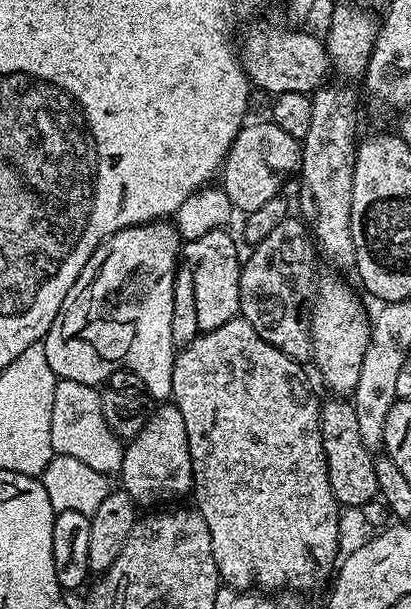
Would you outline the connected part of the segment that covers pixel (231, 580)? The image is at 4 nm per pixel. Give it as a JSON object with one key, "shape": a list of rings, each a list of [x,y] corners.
{"shape":[[[236,318],[225,322],[225,326],[217,326],[217,330],[209,330],[208,332],[200,332],[193,342],[189,342],[183,348],[178,349],[173,362],[173,382],[171,383],[170,399],[174,405],[179,408],[182,421],[185,422],[185,434],[188,435],[189,454],[192,456],[192,482],[193,495],[195,494],[194,507],[205,518],[205,526],[209,526],[209,534],[211,535],[211,545],[213,546],[213,562],[217,562],[217,570],[219,571],[219,579],[226,587],[238,588],[240,590],[299,590],[295,588],[311,588],[318,582],[319,576],[330,577],[333,569],[337,564],[339,552],[339,512],[341,513],[341,505],[339,500],[333,494],[333,486],[329,486],[329,470],[325,462],[325,450],[321,442],[321,426],[319,425],[319,409],[321,407],[320,397],[315,397],[311,393],[311,388],[307,385],[307,376],[303,373],[304,365],[298,360],[289,358],[285,354],[281,354],[281,350],[277,350],[273,346],[269,346],[269,342],[265,342],[265,338],[261,338],[261,334],[257,334],[257,330],[253,330],[253,326],[249,326],[249,322],[242,318]]]}

